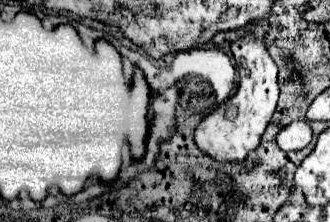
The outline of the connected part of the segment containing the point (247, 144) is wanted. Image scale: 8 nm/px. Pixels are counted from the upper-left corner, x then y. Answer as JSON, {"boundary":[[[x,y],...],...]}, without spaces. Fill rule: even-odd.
{"boundary":[[[243,37],[231,45],[231,51],[243,69],[239,69],[239,87],[231,99],[219,105],[211,115],[207,115],[195,129],[197,147],[219,163],[243,163],[251,151],[261,143],[265,127],[277,107],[279,87],[277,87],[277,65],[265,51],[265,45],[257,37]]]}

